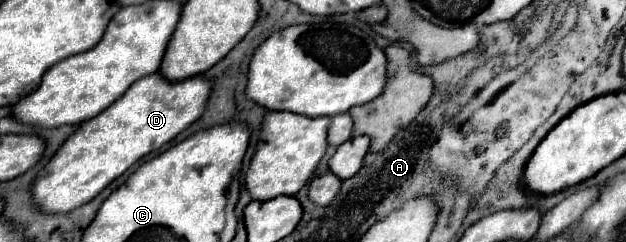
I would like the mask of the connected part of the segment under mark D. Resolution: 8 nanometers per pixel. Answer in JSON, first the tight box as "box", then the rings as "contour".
{"box":[33,72,213,212],"contour":[[[155,72],[143,76],[107,110],[81,128],[59,148],[51,162],[41,170],[33,184],[33,198],[45,212],[69,212],[93,200],[107,184],[127,172],[137,160],[171,142],[179,132],[191,126],[207,106],[207,92],[213,84],[203,74],[181,82],[167,82]]]}

